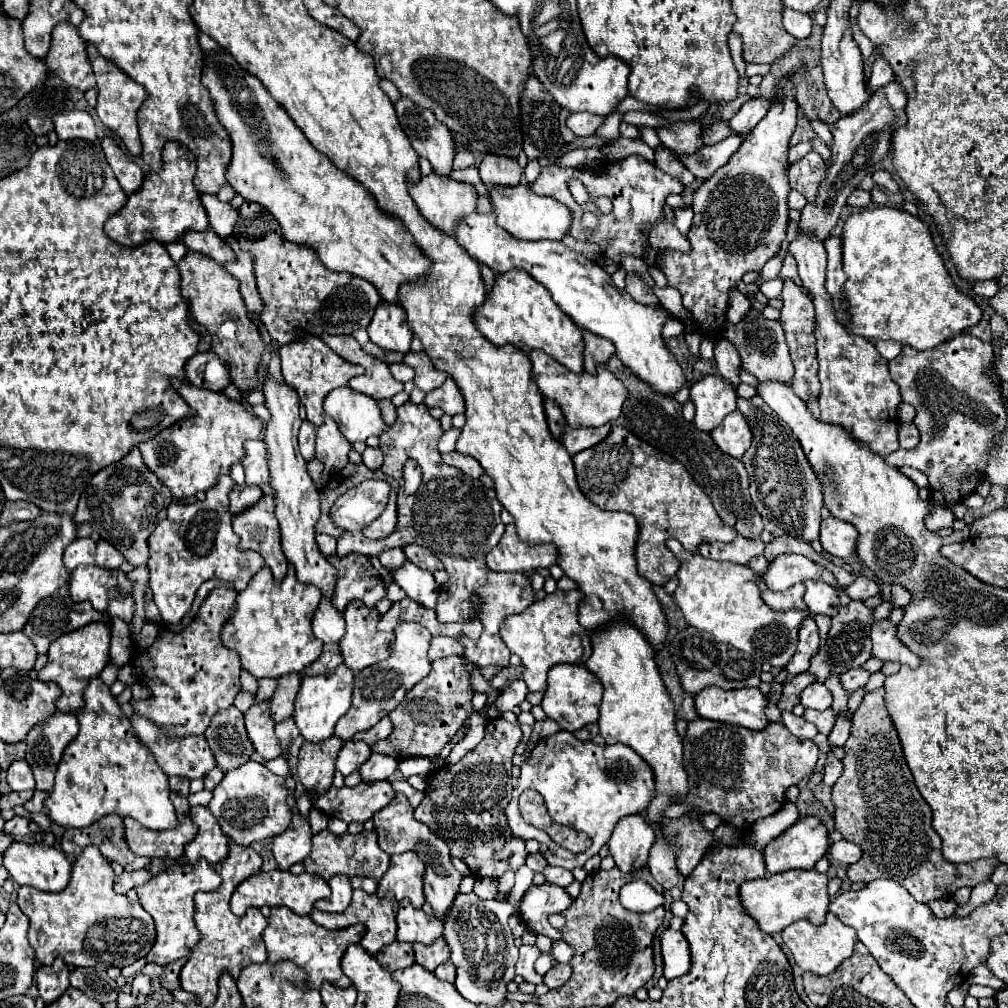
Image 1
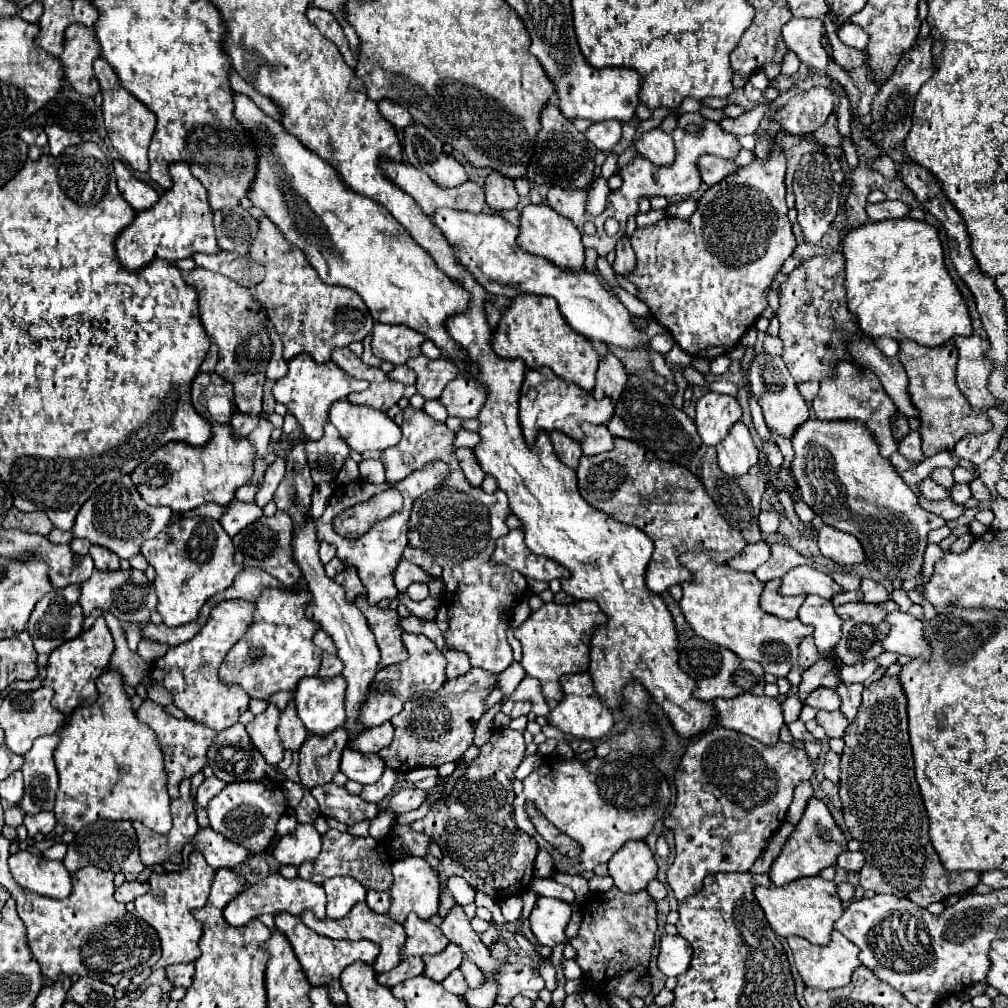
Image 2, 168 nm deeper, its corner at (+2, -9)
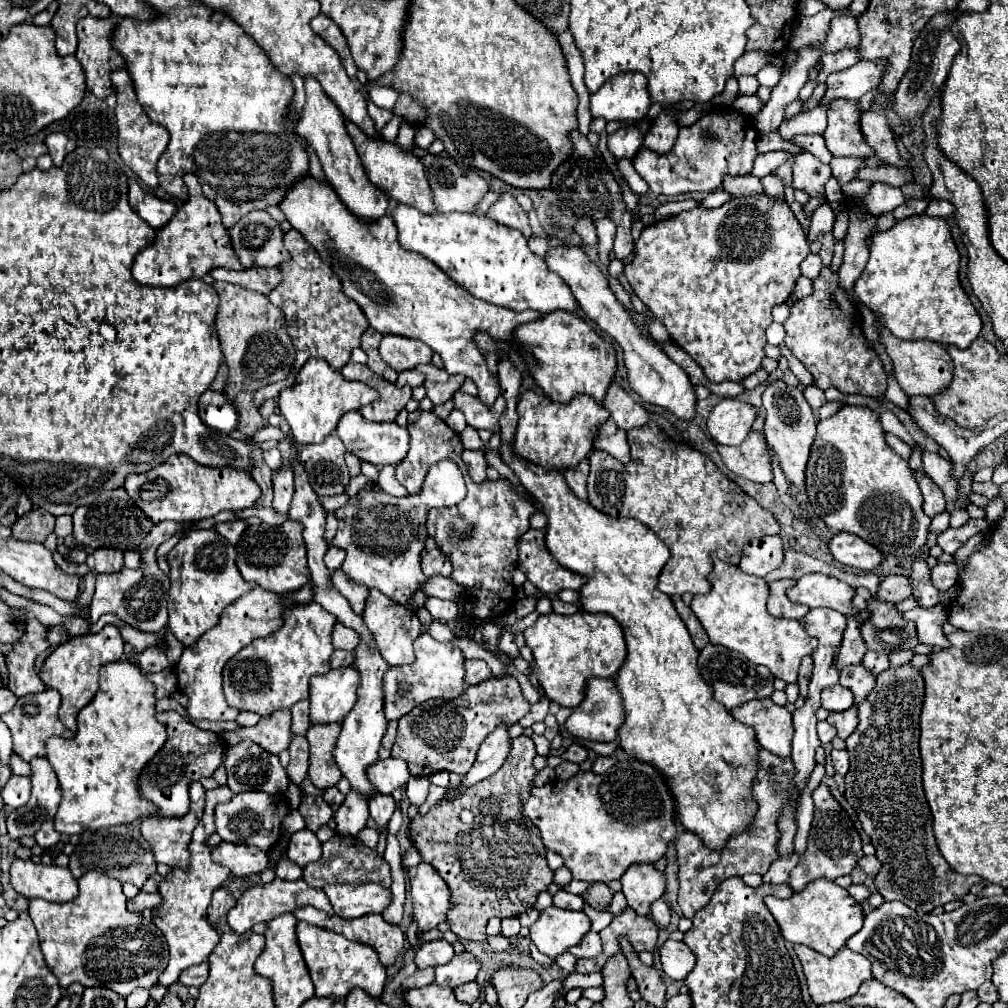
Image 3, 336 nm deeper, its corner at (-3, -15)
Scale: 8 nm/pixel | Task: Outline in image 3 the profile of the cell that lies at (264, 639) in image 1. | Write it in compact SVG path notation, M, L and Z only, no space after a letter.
M293 604L283 610L283 626L237 652L223 668L223 690L229 706L269 716L279 708L291 708L309 696L309 678L327 674L333 654L331 632L335 616L319 604Z

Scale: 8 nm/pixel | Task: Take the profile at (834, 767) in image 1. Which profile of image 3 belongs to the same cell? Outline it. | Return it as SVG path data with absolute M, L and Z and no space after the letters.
M833 750L831 752L831 760L833 760L833 768L837 774L845 776L849 770L849 756L845 750Z

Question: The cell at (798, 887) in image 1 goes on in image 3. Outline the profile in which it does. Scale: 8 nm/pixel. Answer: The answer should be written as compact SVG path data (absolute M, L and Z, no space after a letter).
M815 880L807 884L801 892L795 892L791 898L775 898L767 896L765 904L773 918L777 920L781 934L785 940L793 944L805 944L813 950L833 956L837 950L843 948L847 938L861 930L863 926L863 908L857 904L849 892L835 882L829 880Z

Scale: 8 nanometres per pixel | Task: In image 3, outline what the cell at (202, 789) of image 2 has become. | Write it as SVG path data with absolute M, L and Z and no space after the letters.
M219 786L213 790L205 792L205 812L201 822L197 824L197 828L193 830L193 840L189 844L189 852L191 852L191 860L189 860L189 868L185 872L179 870L171 870L165 880L159 884L159 894L163 896L163 902L159 904L159 908L153 908L153 916L151 922L163 932L163 936L167 938L169 944L169 964L167 968L161 972L159 976L159 984L161 986L171 986L173 982L177 982L179 974L189 968L189 966L197 966L201 962L207 960L207 956L211 954L211 950L217 946L219 942L219 934L217 930L205 920L205 912L211 904L211 894L221 888L221 884L231 876L231 872L219 864L215 864L211 860L211 848L205 844L205 840L209 838L209 834L215 832L215 806L219 802L227 802L233 796L233 792L227 786Z

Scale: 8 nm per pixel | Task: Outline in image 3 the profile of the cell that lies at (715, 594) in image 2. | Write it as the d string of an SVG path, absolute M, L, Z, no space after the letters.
M713 556L713 570L709 572L707 580L711 584L711 592L705 596L695 596L691 602L691 610L703 624L709 642L741 652L753 664L767 666L775 678L797 682L801 658L813 654L817 640L809 636L797 620L773 618L767 612L767 582L763 578L745 574L737 566L731 566L717 556Z

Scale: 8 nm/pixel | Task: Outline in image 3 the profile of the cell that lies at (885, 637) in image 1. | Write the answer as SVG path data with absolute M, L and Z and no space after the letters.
M935 604L931 608L913 608L903 614L905 620L913 620L917 628L917 638L921 644L929 644L935 650L949 648L949 640L945 638L941 624L947 620L949 608L945 604Z

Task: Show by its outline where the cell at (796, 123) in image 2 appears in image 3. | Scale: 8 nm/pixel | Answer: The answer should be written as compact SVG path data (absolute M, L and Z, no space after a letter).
M859 60L847 70L833 72L827 78L827 92L821 100L821 106L827 110L827 104L831 104L831 100L839 96L845 100L855 100L861 98L865 92L875 90L883 76L883 68L885 68L885 60L879 62Z

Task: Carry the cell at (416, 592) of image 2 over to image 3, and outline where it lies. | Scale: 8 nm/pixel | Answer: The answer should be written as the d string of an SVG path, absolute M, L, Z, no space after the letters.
M429 596L425 602L425 608L435 620L441 620L441 622L451 622L457 618L457 604L453 600L441 600L441 598Z

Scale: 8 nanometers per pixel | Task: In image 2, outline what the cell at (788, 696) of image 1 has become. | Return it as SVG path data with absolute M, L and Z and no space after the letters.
M830 652L830 656L820 658L814 666L810 666L804 674L802 674L802 684L798 690L798 696L802 700L802 694L810 694L812 690L820 688L820 686L828 686L828 688L836 688L840 682L840 658L836 656L836 652Z

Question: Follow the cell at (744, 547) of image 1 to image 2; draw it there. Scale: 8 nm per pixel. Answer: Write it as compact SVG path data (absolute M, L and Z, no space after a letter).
M760 540L756 544L748 544L742 554L738 554L736 558L732 558L728 564L736 570L746 570L746 572L754 572L758 566L762 566L766 560L770 558L770 546Z

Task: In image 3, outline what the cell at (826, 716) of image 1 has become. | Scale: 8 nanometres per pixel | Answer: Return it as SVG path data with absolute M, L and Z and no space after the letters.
M851 706L849 710L843 710L843 712L831 712L827 722L831 726L835 726L837 736L845 740L857 728L857 724L859 724L859 720L857 720L857 708Z

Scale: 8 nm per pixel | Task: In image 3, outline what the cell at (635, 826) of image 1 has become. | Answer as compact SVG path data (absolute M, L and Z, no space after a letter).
M633 864L621 878L627 904L641 916L649 914L651 902L659 900L665 892L665 874L655 864Z

